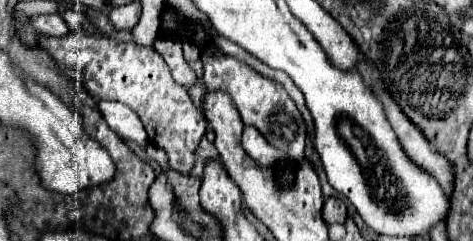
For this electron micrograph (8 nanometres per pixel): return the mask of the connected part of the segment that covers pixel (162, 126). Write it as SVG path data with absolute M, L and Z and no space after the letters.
M83 31L70 32L65 37L39 35L37 45L49 51L57 63L73 71L81 71L83 87L95 99L119 101L131 107L143 121L149 141L167 151L171 169L177 169L181 173L191 171L193 151L197 149L207 129L207 121L203 113L197 111L195 105L191 103L187 89L173 81L169 65L153 47L137 47L131 41L119 43L109 37L97 39L97 37L89 37Z

